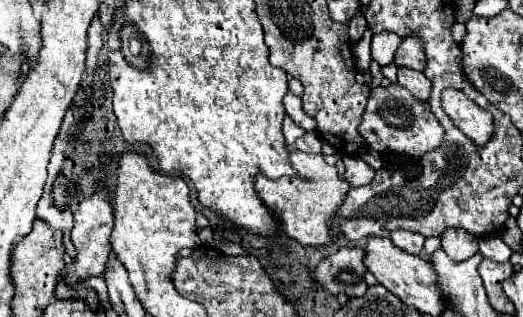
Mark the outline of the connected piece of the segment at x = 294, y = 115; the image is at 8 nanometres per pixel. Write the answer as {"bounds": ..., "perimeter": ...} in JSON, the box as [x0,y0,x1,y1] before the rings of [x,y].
{"bounds":[283,93,311,129],"perimeter":[[[287,93],[287,95],[283,97],[283,103],[285,103],[287,115],[289,115],[297,125],[309,129],[311,117],[307,117],[307,113],[301,109],[301,97],[297,97],[297,95],[293,95],[293,93]]]}

